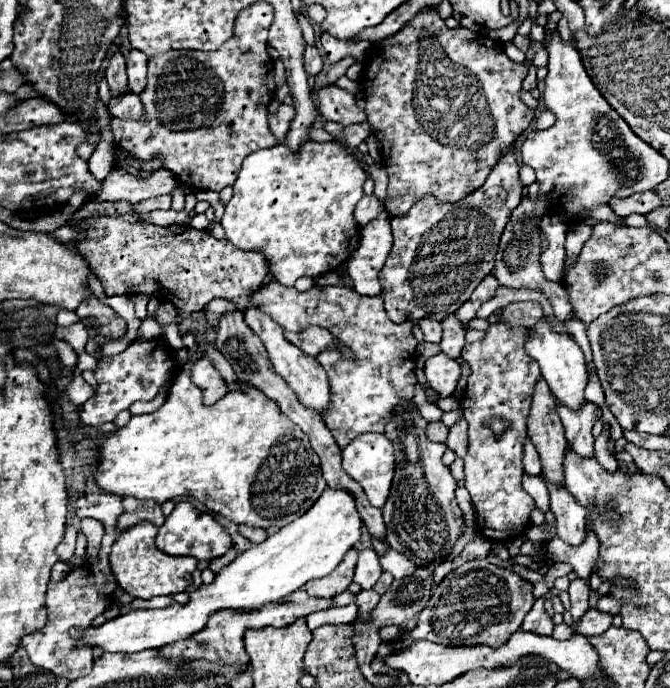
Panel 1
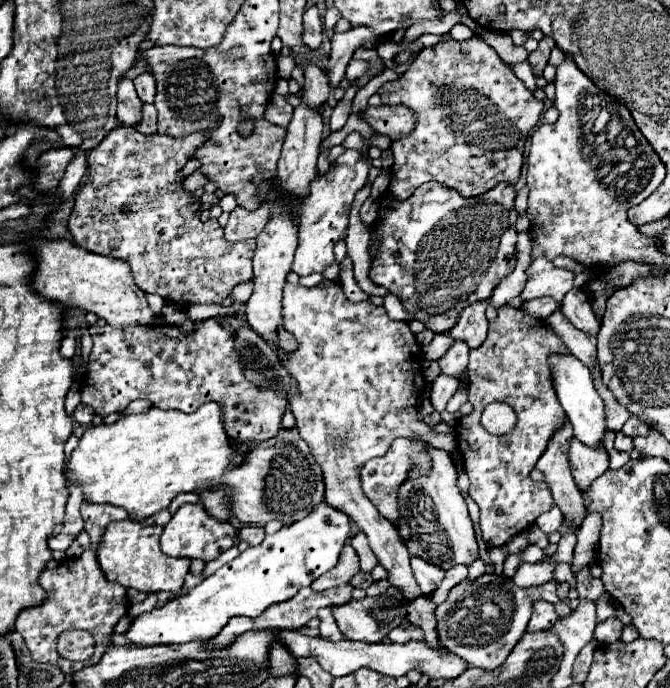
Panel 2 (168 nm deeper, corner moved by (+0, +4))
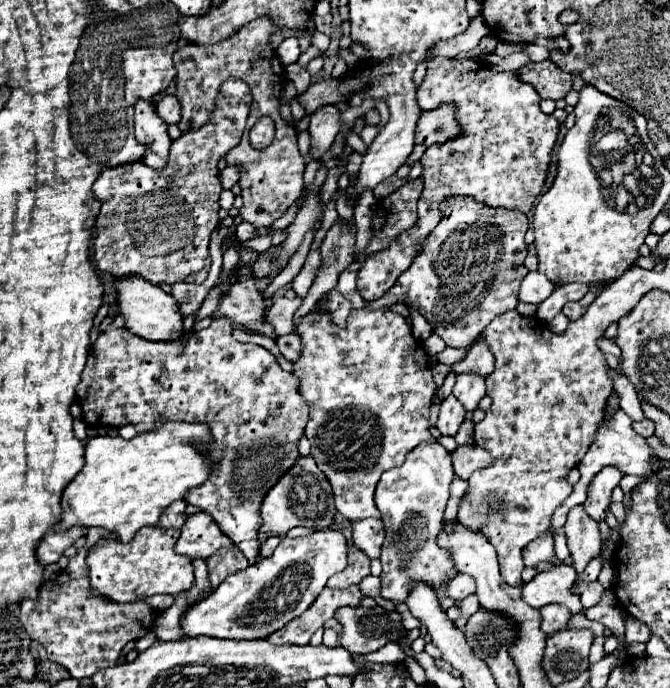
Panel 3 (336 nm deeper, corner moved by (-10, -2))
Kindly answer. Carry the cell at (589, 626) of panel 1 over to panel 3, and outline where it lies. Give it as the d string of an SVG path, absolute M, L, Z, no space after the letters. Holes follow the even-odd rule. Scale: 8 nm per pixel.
M627 618L627 620L625 620L625 642L627 642L627 646L629 646L631 642L647 644L651 636L653 636L651 630L649 630L643 622L639 622L639 620L635 620L635 618Z

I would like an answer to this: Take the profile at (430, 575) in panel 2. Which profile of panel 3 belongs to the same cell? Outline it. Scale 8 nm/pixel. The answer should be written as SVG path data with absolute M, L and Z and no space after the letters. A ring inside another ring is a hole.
M459 574L455 576L449 584L447 584L447 594L453 598L453 600L463 600L471 594L475 594L475 580L469 576L469 574Z

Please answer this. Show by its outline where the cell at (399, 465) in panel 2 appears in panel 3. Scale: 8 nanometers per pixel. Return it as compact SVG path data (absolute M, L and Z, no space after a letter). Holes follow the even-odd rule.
M437 440L419 444L411 450L411 454L407 454L407 460L401 466L383 472L383 478L375 490L375 504L385 524L385 542L379 558L383 564L381 598L401 604L409 596L413 582L421 582L437 594L441 610L447 612L455 604L453 598L447 596L445 584L453 580L459 570L455 568L451 554L447 554L449 550L437 544L453 476L451 454Z

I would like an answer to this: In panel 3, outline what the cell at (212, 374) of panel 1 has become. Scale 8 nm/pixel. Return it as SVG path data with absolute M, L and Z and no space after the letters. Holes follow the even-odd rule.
M213 318L211 326L193 334L191 340L185 344L185 350L183 350L183 342L147 342L135 334L131 334L127 328L115 328L115 326L107 326L97 342L89 348L89 356L87 356L87 364L85 364L85 370L81 374L81 382L77 386L77 398L79 398L79 404L83 408L83 420L87 426L97 426L97 422L101 426L123 426L123 424L135 424L137 428L137 434L143 434L143 432L149 432L155 428L155 424L165 424L169 420L179 420L179 422L203 422L209 426L211 430L211 446L207 446L207 452L211 454L211 462L217 464L215 470L211 470L209 478L201 484L201 486L195 486L191 490L187 490L187 494L183 496L187 504L193 504L193 506L199 506L203 512L209 512L215 522L219 524L219 528L223 530L223 534L227 534L233 544L247 556L249 564L255 564L259 560L259 550L261 550L261 544L257 540L257 532L259 532L259 526L261 526L261 502L265 498L265 494L275 486L275 482L289 470L295 466L297 458L299 458L299 450L297 450L297 444L303 436L303 430L305 430L305 424L307 424L307 418L309 418L309 410L307 410L307 404L303 400L303 396L299 394L299 378L295 374L289 374L285 370L281 370L281 366L277 364L275 356L265 350L263 346L257 346L257 344L243 344L243 342L237 342L233 338L233 322L227 320L227 318Z

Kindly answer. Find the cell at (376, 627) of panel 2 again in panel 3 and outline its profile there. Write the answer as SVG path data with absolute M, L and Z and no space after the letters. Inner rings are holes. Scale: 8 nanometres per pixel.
M339 608L335 618L343 626L341 646L351 654L365 654L383 648L387 642L397 642L401 634L401 614L375 608Z

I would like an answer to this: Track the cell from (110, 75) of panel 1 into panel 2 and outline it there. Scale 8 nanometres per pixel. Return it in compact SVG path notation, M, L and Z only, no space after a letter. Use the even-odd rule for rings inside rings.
M121 78L117 86L117 118L123 126L133 126L141 118L141 100L129 78Z

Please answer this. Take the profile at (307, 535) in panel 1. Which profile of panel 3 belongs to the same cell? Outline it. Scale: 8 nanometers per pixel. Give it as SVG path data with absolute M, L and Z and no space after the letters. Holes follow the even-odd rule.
M325 530L325 532L313 532L305 538L283 538L277 550L271 558L259 558L255 566L249 566L247 570L241 570L239 574L233 574L225 578L219 588L209 594L205 600L193 604L187 614L181 618L183 632L187 636L213 636L213 638L233 638L233 640L259 640L267 638L273 632L281 630L287 622L301 616L319 596L319 592L325 588L327 580L341 572L347 564L347 540L339 530Z

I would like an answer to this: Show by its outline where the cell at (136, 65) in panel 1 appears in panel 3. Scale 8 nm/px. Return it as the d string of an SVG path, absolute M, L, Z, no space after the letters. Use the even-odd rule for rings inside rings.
M163 96L157 104L157 114L165 124L179 124L181 120L181 104L175 96Z

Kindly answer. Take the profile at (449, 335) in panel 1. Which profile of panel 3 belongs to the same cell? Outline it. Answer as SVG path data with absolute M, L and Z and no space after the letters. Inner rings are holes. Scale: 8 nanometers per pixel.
M463 374L457 378L453 396L463 404L465 410L473 412L479 406L479 400L485 396L485 380L475 374Z

